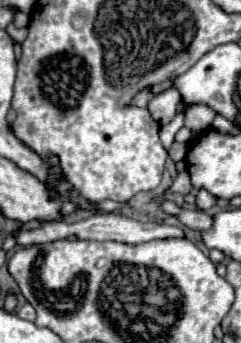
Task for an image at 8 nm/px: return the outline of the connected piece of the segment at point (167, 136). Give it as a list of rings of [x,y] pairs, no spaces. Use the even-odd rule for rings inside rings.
[[[183,109],[181,113],[177,113],[171,123],[167,123],[167,125],[161,127],[161,143],[163,143],[167,149],[169,149],[171,143],[175,141],[175,133],[183,127],[183,113],[185,113],[185,109]]]

